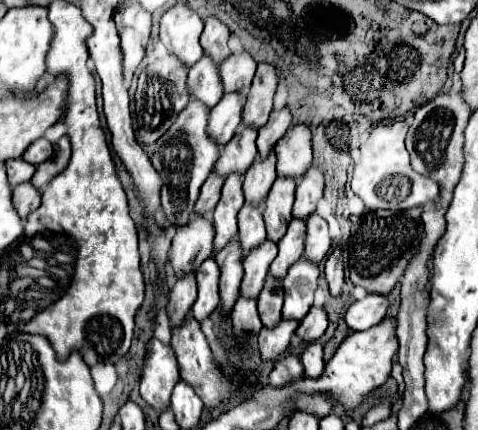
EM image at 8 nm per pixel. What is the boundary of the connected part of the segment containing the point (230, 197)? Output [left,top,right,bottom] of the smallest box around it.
[213,174,243,254]

